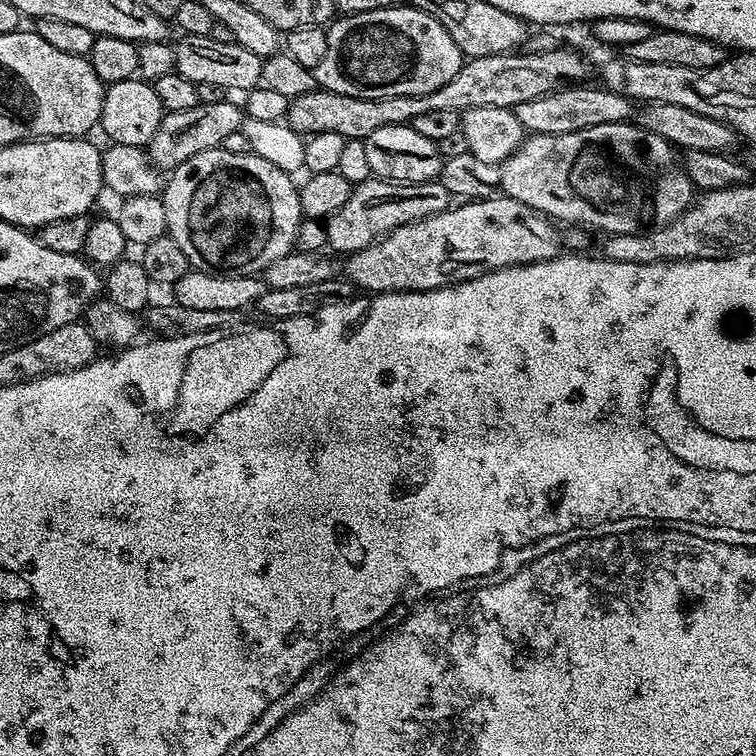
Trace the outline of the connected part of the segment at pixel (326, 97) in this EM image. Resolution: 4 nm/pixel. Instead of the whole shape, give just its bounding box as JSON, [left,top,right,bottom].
[286,48,588,141]

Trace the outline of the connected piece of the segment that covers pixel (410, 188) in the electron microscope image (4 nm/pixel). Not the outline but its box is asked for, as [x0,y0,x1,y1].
[324,178,454,254]

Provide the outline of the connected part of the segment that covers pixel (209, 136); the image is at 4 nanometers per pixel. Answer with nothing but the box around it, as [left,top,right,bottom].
[146,99,245,170]

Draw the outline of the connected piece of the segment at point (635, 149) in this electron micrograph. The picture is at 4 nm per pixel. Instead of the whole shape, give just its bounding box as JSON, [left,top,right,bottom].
[499,122,693,236]

